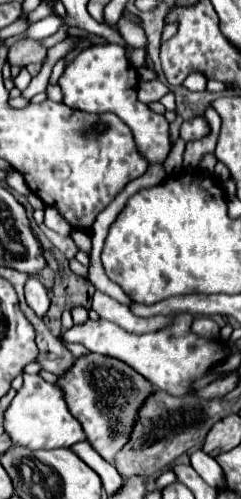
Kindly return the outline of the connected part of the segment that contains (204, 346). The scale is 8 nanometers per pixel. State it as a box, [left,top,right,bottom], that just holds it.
[62,313,224,395]

